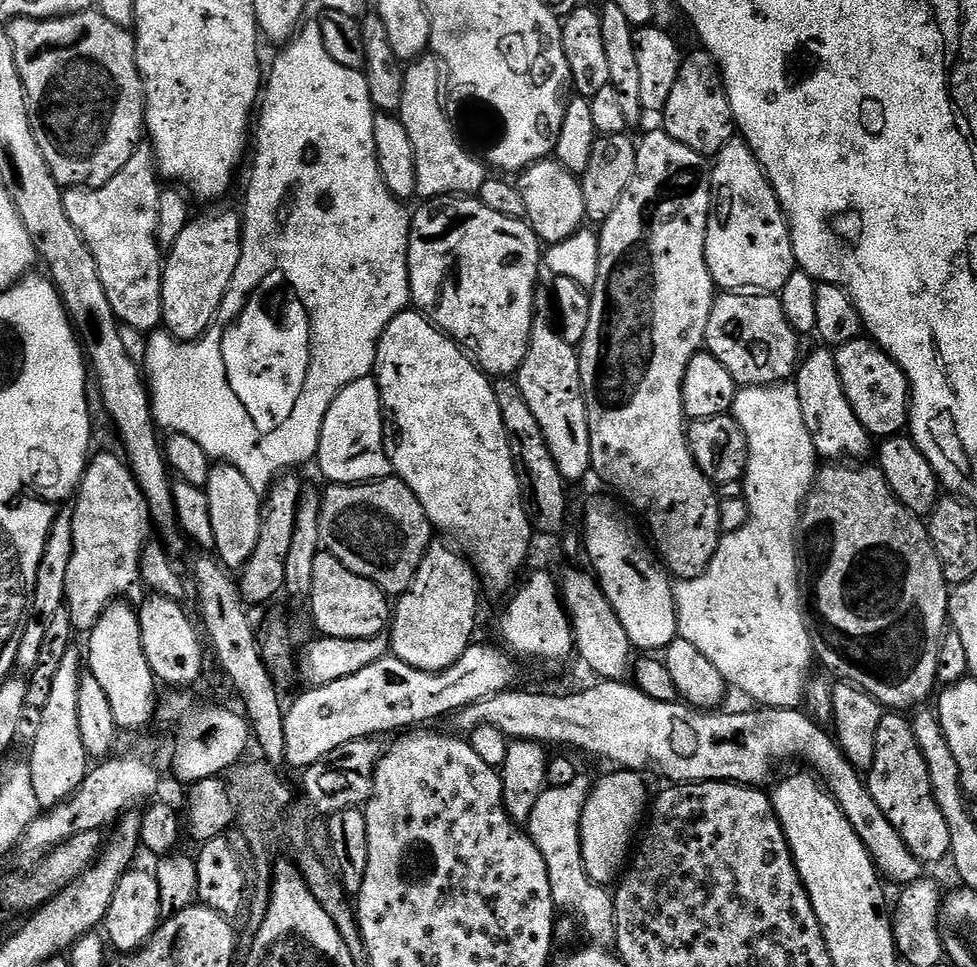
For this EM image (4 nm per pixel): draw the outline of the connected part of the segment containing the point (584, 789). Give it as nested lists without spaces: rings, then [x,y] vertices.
[[[584,774],[576,775],[570,786],[545,787],[530,814],[526,831],[546,862],[546,874],[550,874],[550,894],[557,909],[571,914],[580,924],[584,923],[584,932],[592,939],[589,941],[593,945],[612,946],[616,942],[614,896],[605,885],[595,884],[586,874],[580,850],[580,819],[589,791],[590,780]]]

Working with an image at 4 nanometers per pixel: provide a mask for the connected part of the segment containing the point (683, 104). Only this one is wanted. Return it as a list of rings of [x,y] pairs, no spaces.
[[[697,50],[693,56],[685,55],[662,113],[662,131],[705,158],[715,157],[734,136],[734,117],[728,105],[728,94],[714,79],[713,68],[711,55],[703,50]]]

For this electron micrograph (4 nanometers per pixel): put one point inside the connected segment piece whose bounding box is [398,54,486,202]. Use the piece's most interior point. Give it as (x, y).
(445, 168)

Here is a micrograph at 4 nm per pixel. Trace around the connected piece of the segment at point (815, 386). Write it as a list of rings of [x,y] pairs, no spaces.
[[[816,346],[816,349],[808,357],[799,361],[794,373],[794,383],[798,390],[798,406],[802,406],[802,422],[806,422],[806,430],[814,442],[814,450],[817,457],[824,462],[860,462],[864,455],[874,448],[873,437],[858,422],[850,402],[845,398],[842,390],[842,382],[838,378],[835,355],[827,347]]]

